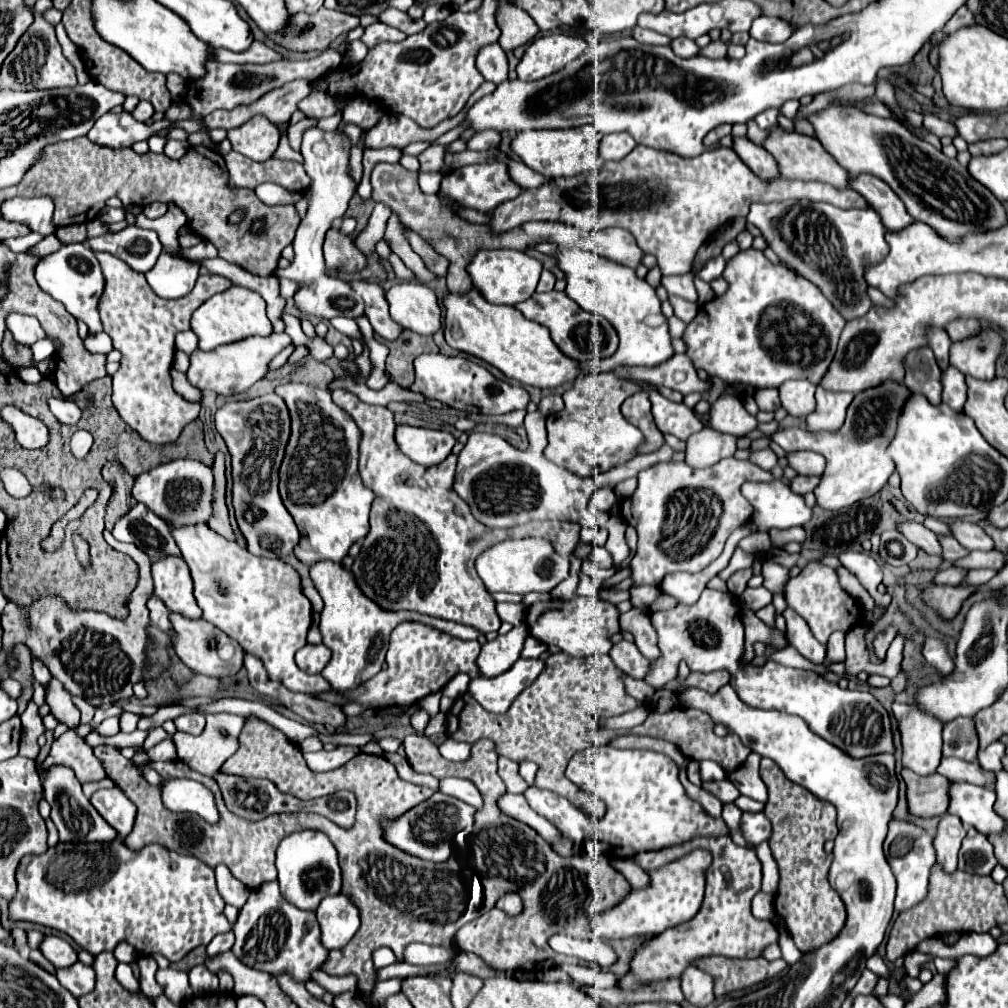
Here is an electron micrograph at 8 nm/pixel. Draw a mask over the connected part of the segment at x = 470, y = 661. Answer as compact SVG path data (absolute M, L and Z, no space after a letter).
M406 621L400 623L390 635L390 647L386 655L388 669L378 673L366 685L362 685L362 689L344 695L358 703L368 703L376 707L412 705L422 697L440 691L456 673L468 673L470 677L478 677L478 667L474 667L478 651L480 651L478 641L460 641L434 627Z

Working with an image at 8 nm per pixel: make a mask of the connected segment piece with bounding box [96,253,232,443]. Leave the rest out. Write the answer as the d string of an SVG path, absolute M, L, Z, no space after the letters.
M96 253L102 263L106 287L100 299L102 327L110 335L114 349L122 353L120 369L114 373L114 405L120 417L138 435L150 443L172 443L182 429L198 419L200 405L186 401L172 387L170 369L174 363L174 337L178 331L190 329L190 317L198 305L216 293L232 287L222 275L200 275L194 289L180 299L158 297L144 275L130 271L126 263L114 259L114 255Z

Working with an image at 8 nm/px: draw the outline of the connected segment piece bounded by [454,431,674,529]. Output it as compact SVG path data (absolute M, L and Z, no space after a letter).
M472 431L468 437L468 443L458 455L454 491L468 503L470 513L490 529L496 529L496 527L506 529L506 527L516 527L530 521L544 521L544 519L574 521L584 525L588 501L600 485L608 483L614 487L618 481L626 477L636 477L640 471L660 461L668 461L672 453L674 451L664 443L656 453L638 455L604 475L582 479L550 463L544 457L544 453L536 447L530 447L528 451L520 451L512 447L508 441L504 441L500 435L486 433L486 431Z

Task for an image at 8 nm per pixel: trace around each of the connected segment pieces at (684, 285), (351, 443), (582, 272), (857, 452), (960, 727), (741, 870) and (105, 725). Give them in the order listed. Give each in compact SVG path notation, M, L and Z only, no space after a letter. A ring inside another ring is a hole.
M692 273L688 275L678 275L678 277L662 277L660 285L668 291L668 295L676 295L676 297L682 297L686 301L692 301L692 303L698 303L698 293L694 289L694 283L692 283Z
M284 383L276 387L276 393L284 397L292 417L292 435L280 467L280 495L300 531L300 543L294 547L294 555L306 567L318 561L340 563L348 555L348 549L366 537L368 513L374 501L374 493L362 487L358 475L358 425L346 415L346 411L334 405L330 391L326 389L316 389L304 383Z
M560 247L556 253L556 265L560 271L564 271L566 295L578 307L608 319L620 337L620 347L612 357L596 361L590 359L582 363L582 369L586 373L598 375L610 372L620 365L654 367L674 355L668 323L660 311L660 299L644 279L636 277L634 269L574 247Z
M884 383L882 387L866 389L854 397L848 407L844 425L834 433L810 435L806 429L786 429L772 435L784 451L816 451L826 459L826 469L814 489L816 505L828 511L838 511L866 497L876 495L894 473L894 461L886 455L886 447L896 431L896 421L910 391L900 383Z
M954 719L952 723L944 725L944 757L958 757L964 761L976 761L978 751L978 735L974 729L974 721Z
M692 839L680 847L670 847L662 851L638 853L634 863L640 865L644 871L660 869L672 863L674 857L684 857L694 847L702 847L712 853L712 865L706 869L706 891L700 911L686 923L666 929L664 933L656 935L656 939L648 941L632 959L632 971L620 979L620 987L638 987L638 983L658 981L668 977L680 977L682 971L690 965L692 959L706 957L706 955L724 955L728 958L748 959L760 957L762 949L770 943L778 941L778 931L770 921L754 919L750 913L750 901L760 891L762 881L762 865L756 853L742 853L744 849L736 847L730 839L722 843L722 839ZM728 851L728 853L718 853Z
M120 715L108 717L108 719L104 719L104 721L96 727L96 731L98 731L100 735L104 735L104 737L112 737L112 735L118 733L118 725L120 725Z

